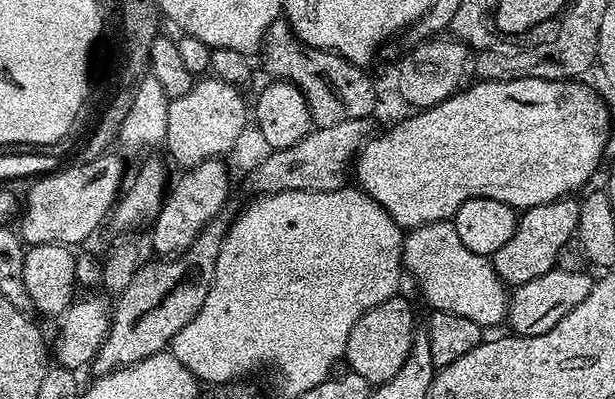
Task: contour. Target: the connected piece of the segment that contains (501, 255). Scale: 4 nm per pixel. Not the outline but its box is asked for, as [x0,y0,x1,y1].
[490,198,580,286]

